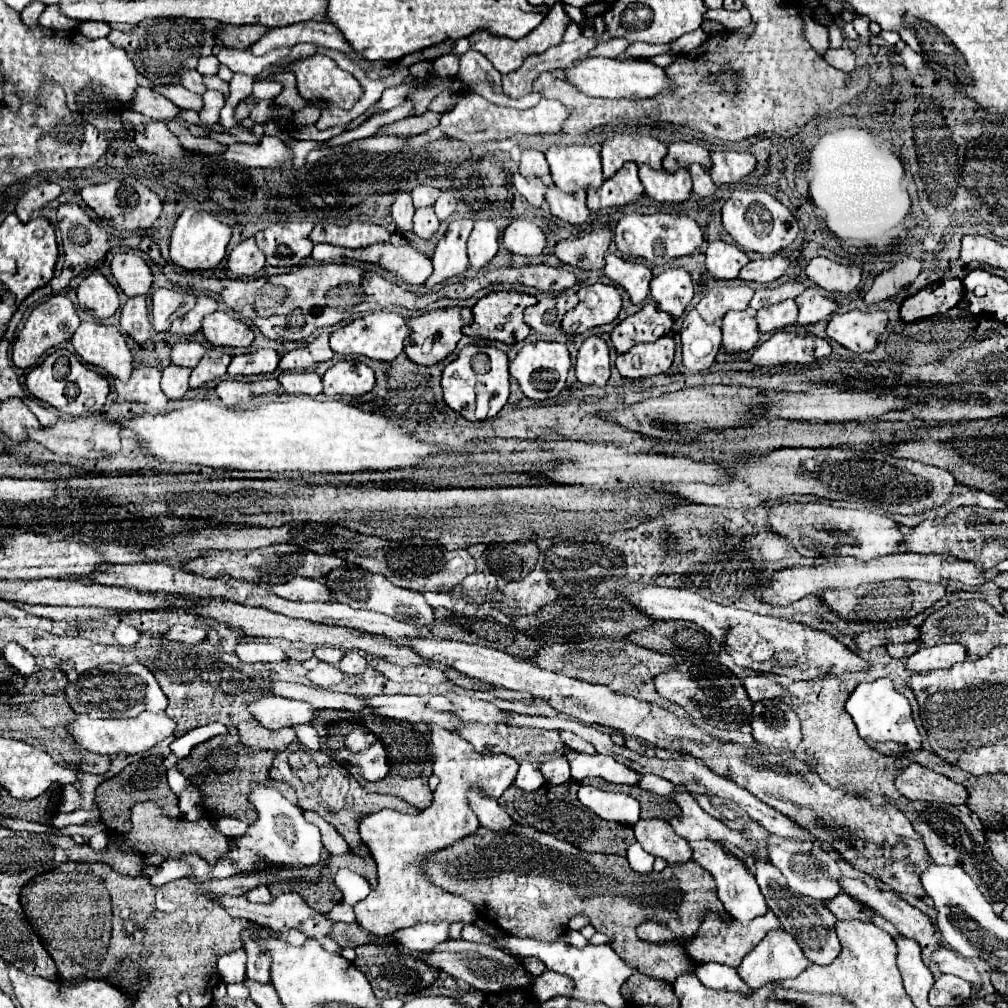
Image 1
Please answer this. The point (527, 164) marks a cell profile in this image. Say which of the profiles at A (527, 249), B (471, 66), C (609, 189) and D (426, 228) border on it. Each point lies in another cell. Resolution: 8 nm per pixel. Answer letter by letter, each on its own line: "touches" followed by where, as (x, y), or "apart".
A: apart
B: apart
C: apart
D: apart

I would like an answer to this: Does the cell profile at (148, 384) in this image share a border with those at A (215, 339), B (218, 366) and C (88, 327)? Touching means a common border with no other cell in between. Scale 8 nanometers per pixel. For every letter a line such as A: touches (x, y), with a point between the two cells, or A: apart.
A: apart
B: apart
C: touches (127, 380)

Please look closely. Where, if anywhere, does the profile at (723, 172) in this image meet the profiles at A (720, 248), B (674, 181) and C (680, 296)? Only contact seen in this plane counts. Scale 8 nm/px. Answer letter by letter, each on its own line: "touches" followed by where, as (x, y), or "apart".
A: apart
B: apart
C: apart

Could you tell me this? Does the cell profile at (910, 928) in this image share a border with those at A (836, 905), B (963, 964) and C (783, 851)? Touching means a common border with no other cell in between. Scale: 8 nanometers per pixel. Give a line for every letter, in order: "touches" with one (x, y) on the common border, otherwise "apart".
A: touches (857, 899)
B: touches (934, 961)
C: touches (841, 884)

